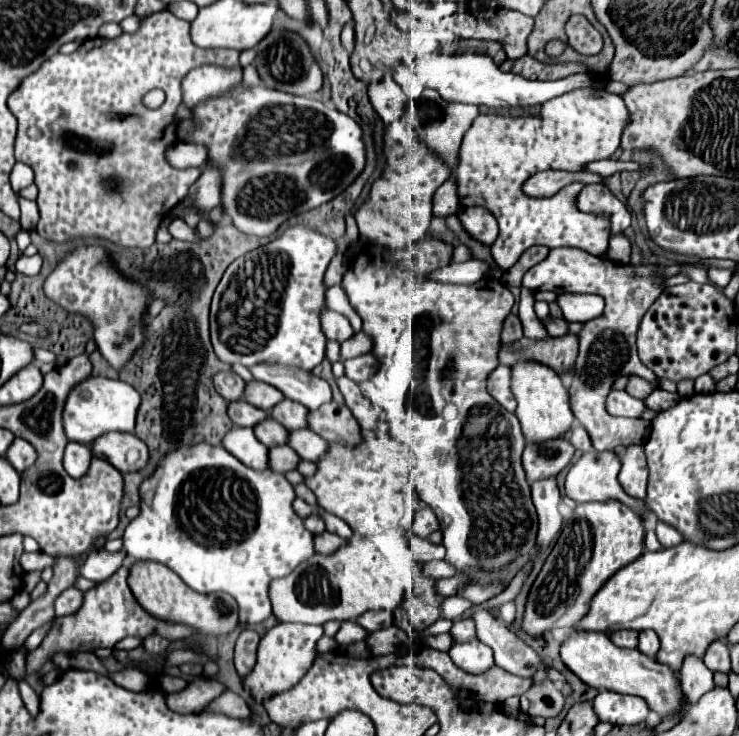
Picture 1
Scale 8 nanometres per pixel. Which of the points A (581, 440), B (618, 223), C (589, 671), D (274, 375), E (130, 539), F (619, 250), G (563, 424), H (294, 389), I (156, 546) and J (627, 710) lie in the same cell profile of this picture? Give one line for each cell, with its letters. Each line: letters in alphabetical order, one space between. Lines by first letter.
A
B
C
D H
E I
F
G
J

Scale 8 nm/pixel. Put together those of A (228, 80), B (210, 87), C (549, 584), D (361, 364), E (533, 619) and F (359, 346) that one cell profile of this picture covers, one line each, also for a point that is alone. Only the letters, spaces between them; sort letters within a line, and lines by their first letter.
A B
C E
D
F

